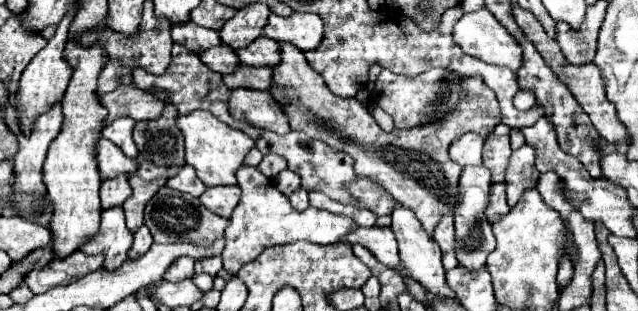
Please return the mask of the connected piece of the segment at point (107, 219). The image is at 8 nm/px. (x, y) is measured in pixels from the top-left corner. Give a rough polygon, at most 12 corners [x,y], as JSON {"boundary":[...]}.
{"boundary":[[121,206],[101,212],[99,232],[79,250],[103,254],[103,270],[127,260],[133,234]]}

